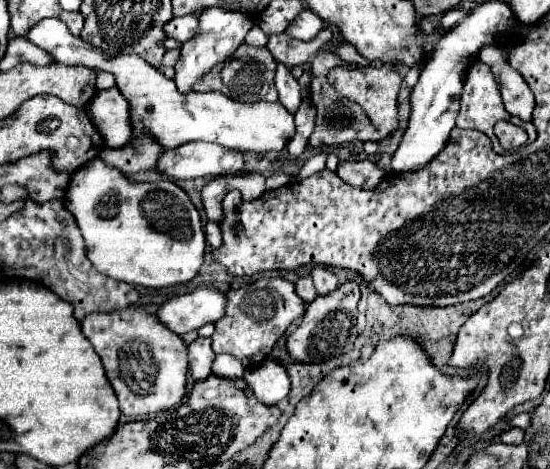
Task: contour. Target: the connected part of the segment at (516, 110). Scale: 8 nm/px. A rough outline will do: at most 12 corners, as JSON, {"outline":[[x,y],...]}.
{"outline":[[482,47],[506,111],[530,121],[534,95],[510,67],[508,53]]}

